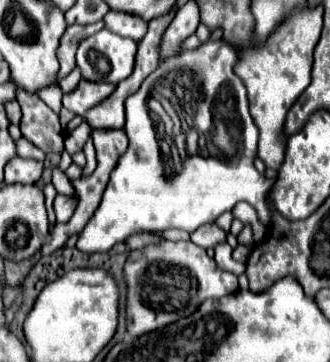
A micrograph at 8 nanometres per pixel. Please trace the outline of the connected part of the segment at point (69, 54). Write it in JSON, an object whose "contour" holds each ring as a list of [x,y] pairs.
{"contour":[[[97,22],[97,24],[87,24],[87,26],[79,26],[79,24],[73,24],[73,26],[67,26],[63,38],[61,38],[61,44],[57,48],[57,60],[59,60],[59,72],[57,72],[57,80],[63,80],[73,68],[75,68],[75,52],[77,52],[77,46],[83,38],[99,32],[103,28],[103,22]]]}

